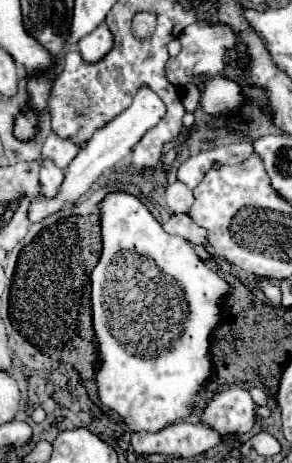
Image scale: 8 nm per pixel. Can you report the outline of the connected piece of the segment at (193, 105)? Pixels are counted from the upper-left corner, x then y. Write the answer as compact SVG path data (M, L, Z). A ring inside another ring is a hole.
M191 81L187 87L185 87L185 97L183 97L183 107L187 113L193 113L197 109L197 103L199 103L199 97L201 97L201 91L199 91L199 85L195 81Z

